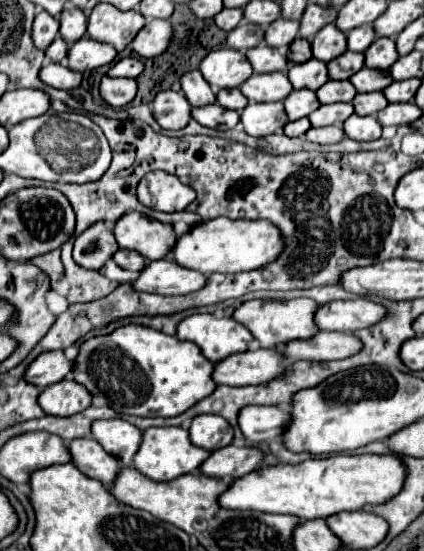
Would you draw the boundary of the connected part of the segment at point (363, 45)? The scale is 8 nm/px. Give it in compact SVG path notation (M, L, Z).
M359 26L357 30L347 32L347 48L351 52L365 52L373 40L375 40L373 26Z

